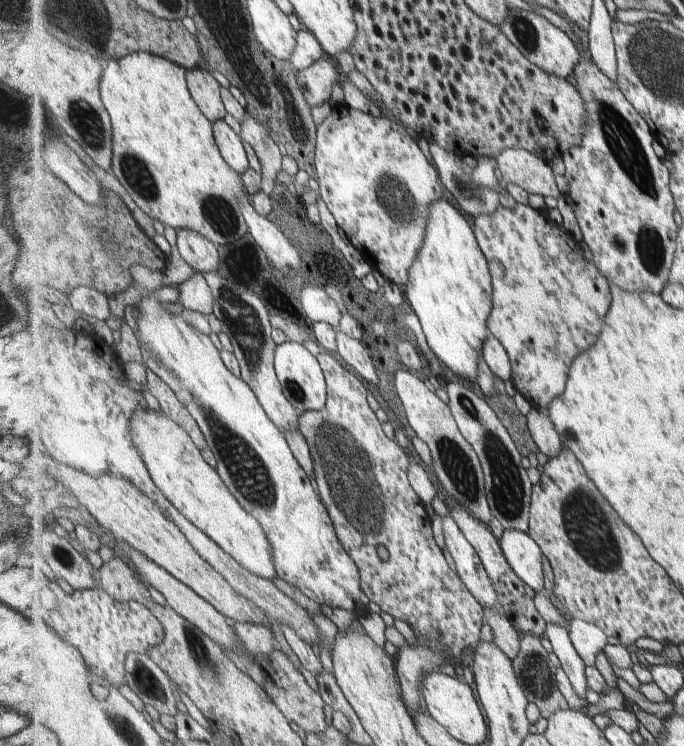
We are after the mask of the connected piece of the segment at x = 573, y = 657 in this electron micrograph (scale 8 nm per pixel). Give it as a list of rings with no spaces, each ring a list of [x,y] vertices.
[[[546,622],[546,624],[544,639],[547,646],[558,659],[563,672],[567,674],[573,692],[586,699],[587,690],[589,690],[586,680],[587,665],[577,653],[571,641],[569,630],[552,623]]]

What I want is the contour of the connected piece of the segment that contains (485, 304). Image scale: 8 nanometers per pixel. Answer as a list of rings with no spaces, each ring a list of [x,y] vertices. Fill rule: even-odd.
[[[440,197],[430,203],[426,214],[426,232],[424,245],[420,247],[413,265],[408,271],[408,282],[401,288],[403,297],[417,314],[430,350],[453,373],[468,380],[477,381],[479,358],[482,356],[484,341],[491,335],[487,327],[487,320],[492,312],[492,275],[478,244],[474,226],[463,216],[461,210],[455,208],[452,202]]]

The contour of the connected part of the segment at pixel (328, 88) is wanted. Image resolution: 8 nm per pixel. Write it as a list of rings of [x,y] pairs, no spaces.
[[[331,57],[315,62],[310,68],[299,69],[296,72],[299,86],[307,98],[308,106],[316,107],[331,99],[333,84],[339,80],[340,72],[335,68],[335,60]]]

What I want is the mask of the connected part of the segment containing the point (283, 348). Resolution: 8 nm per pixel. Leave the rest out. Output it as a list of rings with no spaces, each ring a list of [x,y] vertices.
[[[285,341],[276,349],[274,359],[276,374],[287,401],[299,412],[321,411],[328,402],[328,385],[318,358],[313,356],[302,343]]]

